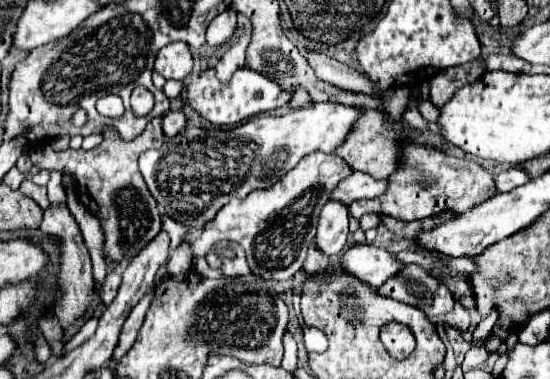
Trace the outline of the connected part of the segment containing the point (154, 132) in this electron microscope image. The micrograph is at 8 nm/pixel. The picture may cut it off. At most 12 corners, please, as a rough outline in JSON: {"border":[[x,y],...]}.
{"border":[[152,118],[130,142],[106,128],[90,152],[28,152],[70,174],[104,230],[104,256],[136,256],[162,230],[138,156],[164,142]]}

